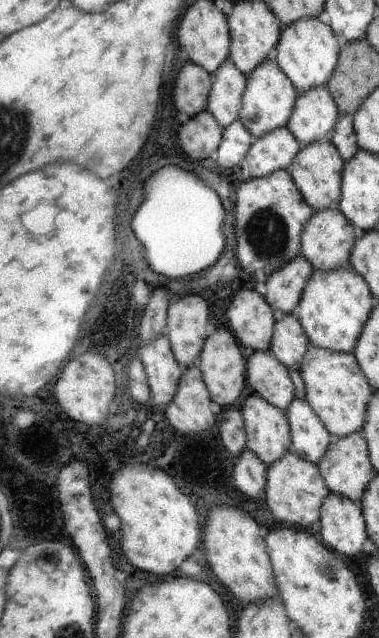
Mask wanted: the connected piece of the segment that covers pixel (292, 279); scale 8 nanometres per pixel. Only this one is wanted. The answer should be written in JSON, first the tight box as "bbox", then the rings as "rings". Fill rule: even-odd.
{"bbox":[263,255,313,315],"rings":[[[298,255],[284,263],[280,269],[266,275],[264,282],[266,293],[263,299],[275,315],[292,314],[312,271],[313,267],[308,261],[302,255]]]}

